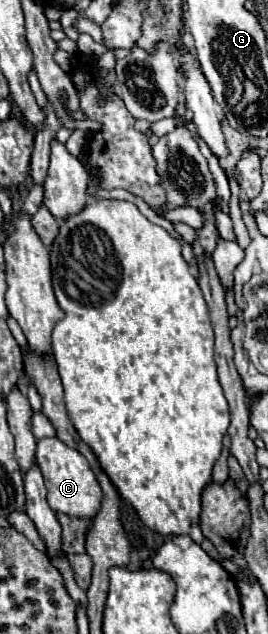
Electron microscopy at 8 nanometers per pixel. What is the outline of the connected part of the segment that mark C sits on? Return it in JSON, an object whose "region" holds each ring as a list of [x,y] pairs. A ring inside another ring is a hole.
{"region":[[[44,437],[38,441],[38,447],[36,447],[36,465],[44,475],[44,483],[48,489],[48,503],[54,511],[76,515],[82,519],[90,519],[94,517],[94,513],[98,513],[100,501],[102,501],[102,489],[86,457],[80,451],[68,447],[58,437]]]}

